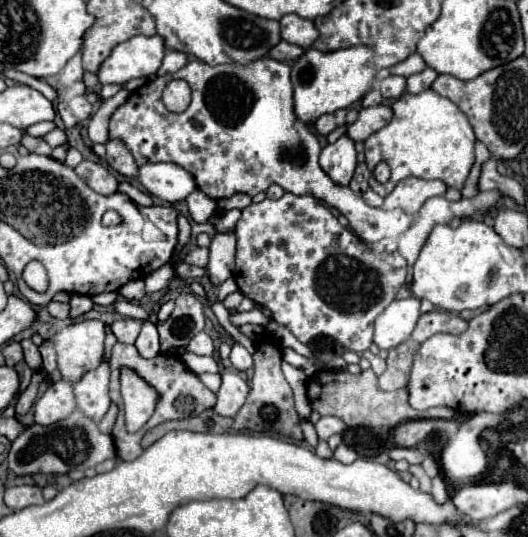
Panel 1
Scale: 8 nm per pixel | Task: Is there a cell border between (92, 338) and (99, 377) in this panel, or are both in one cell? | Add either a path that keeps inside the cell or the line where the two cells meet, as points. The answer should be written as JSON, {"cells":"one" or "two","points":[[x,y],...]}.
{"cells":"two","points":[[72,383],[78,382],[86,372],[95,370],[102,364],[108,328]]}

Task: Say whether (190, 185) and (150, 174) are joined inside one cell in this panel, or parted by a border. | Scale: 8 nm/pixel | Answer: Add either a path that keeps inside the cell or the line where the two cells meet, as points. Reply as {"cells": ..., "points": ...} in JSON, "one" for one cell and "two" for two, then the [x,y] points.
{"cells":"one","points":[[152,171]]}

